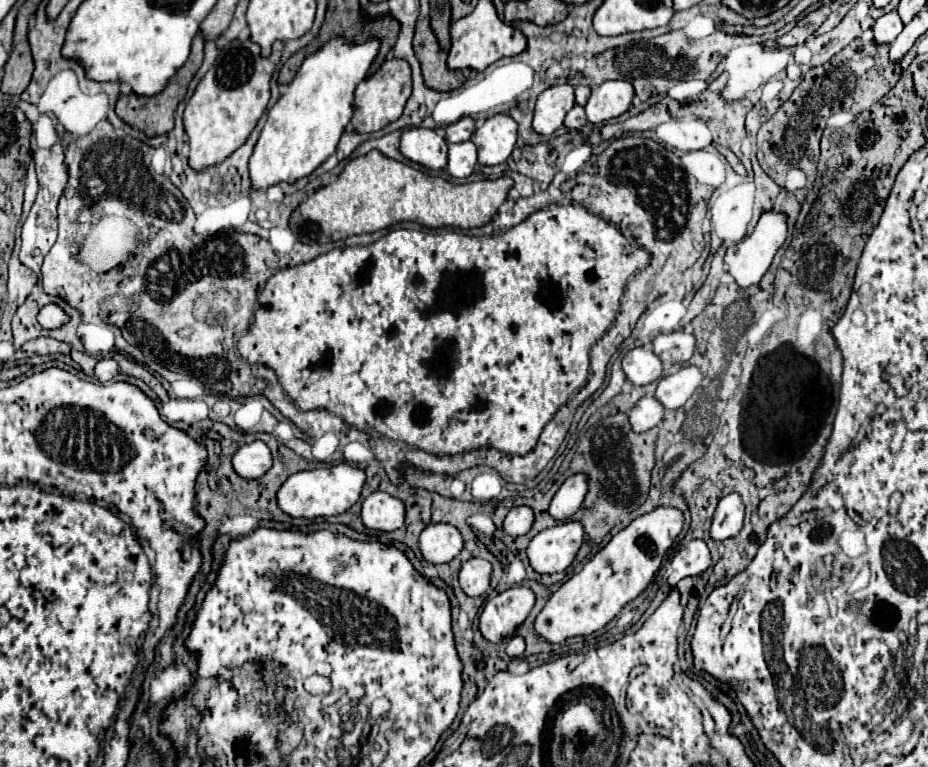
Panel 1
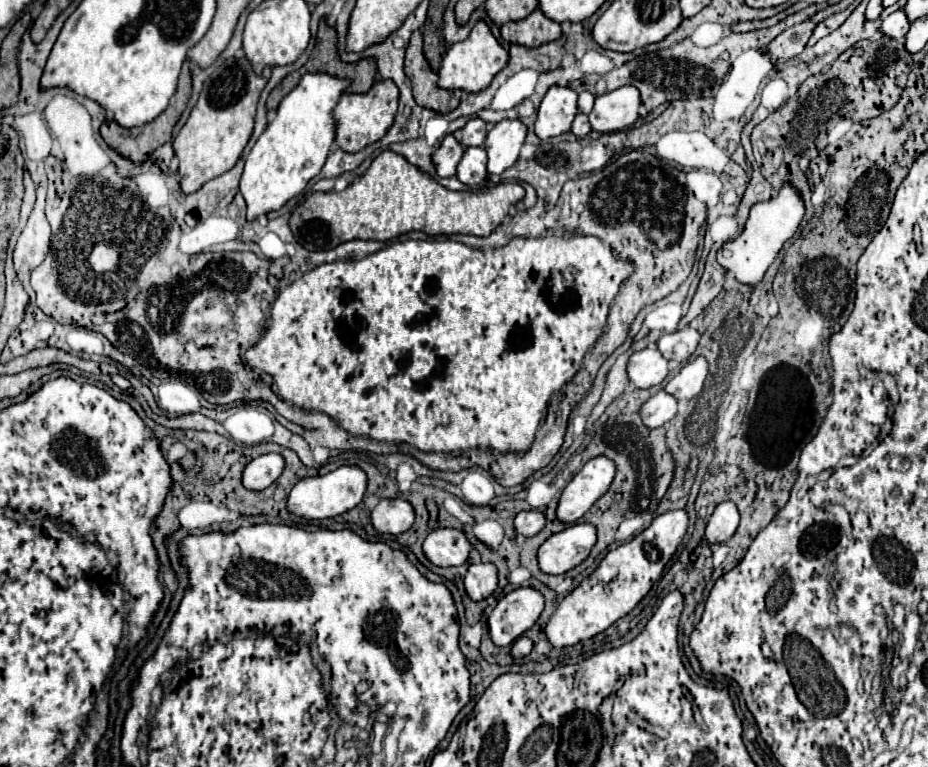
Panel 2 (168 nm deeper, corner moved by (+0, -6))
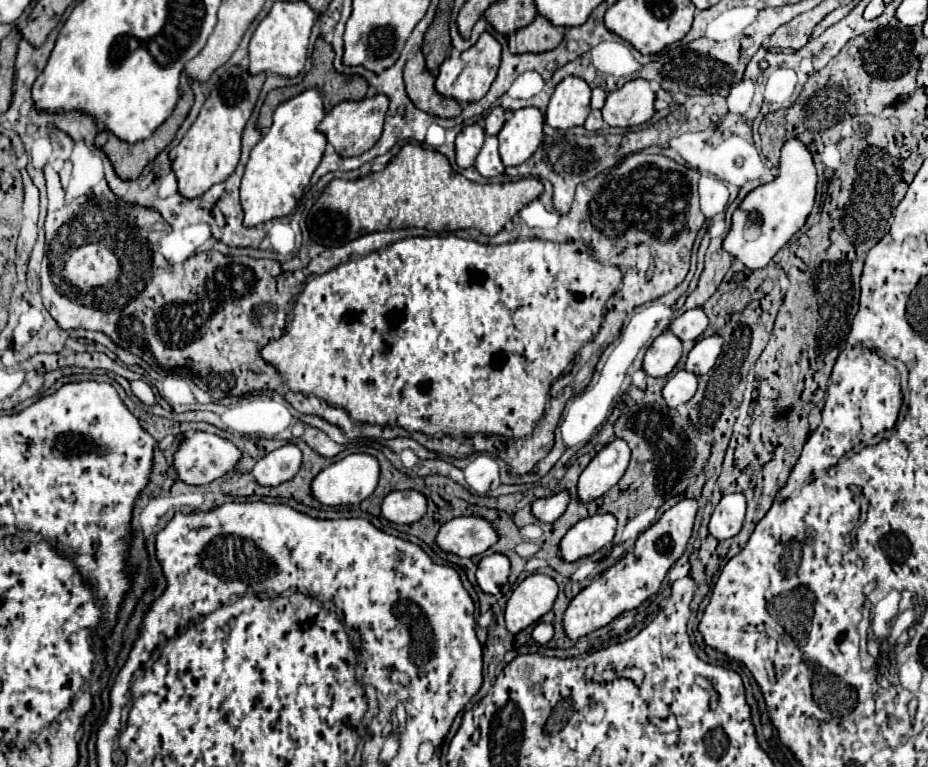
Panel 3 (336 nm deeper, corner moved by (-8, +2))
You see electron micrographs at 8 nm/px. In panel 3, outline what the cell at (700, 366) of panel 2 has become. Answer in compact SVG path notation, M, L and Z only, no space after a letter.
M718 335L700 339L694 345L694 349L690 351L684 369L694 373L696 377L702 377L702 375L706 375L714 367L720 351L722 351L722 339Z

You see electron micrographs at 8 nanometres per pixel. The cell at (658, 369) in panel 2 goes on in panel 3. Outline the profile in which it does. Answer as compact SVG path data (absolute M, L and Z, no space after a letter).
M664 331L646 349L642 369L650 377L666 377L672 373L680 357L682 357L682 343L670 331Z

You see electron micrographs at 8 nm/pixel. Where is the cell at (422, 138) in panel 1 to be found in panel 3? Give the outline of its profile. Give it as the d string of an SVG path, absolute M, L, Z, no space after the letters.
M474 123L474 125L466 125L458 137L456 137L456 163L460 169L468 169L474 165L474 157L478 155L478 149L482 147L486 133L484 129Z

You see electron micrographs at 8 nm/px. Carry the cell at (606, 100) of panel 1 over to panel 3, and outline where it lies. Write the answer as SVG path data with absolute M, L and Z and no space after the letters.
M632 79L618 91L608 93L602 117L610 127L634 127L654 115L654 91L646 79Z

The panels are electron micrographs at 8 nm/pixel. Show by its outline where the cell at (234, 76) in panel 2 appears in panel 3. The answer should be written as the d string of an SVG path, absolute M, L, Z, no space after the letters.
M238 65L228 67L216 81L206 103L200 109L198 119L186 131L182 141L170 149L172 169L178 177L178 189L184 197L200 197L214 183L224 181L238 165L242 151L242 133L252 115L256 99L266 81L266 73L250 75L248 69Z

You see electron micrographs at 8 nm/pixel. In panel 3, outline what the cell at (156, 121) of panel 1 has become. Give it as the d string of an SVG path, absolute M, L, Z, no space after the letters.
M184 73L184 75L182 75L182 85L180 85L180 99L178 99L178 105L174 107L172 115L170 115L148 139L142 139L142 141L136 141L136 143L126 143L126 141L122 141L122 139L118 139L114 133L110 133L110 131L104 129L104 131L100 131L100 133L96 135L96 141L94 141L94 143L100 145L100 147L106 151L106 155L110 157L110 161L112 161L116 173L118 173L122 179L136 179L136 177L142 173L142 169L144 169L162 149L166 149L166 147L172 143L172 139L174 139L178 127L184 123L184 119L186 119L186 115L188 115L188 111L190 111L190 107L192 107L192 103L194 103L194 93L192 93L192 85L190 85L190 77Z

